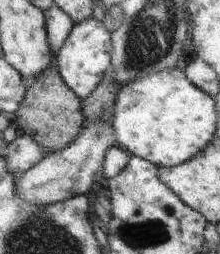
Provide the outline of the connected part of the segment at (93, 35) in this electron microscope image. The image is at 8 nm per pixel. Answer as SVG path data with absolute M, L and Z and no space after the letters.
M92 17L73 28L69 39L56 54L61 75L66 84L81 97L82 101L88 98L104 80L106 72L109 71L113 63L113 52L113 34L106 30L102 22Z

